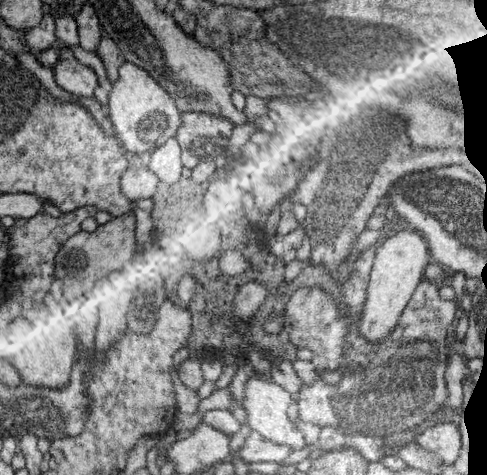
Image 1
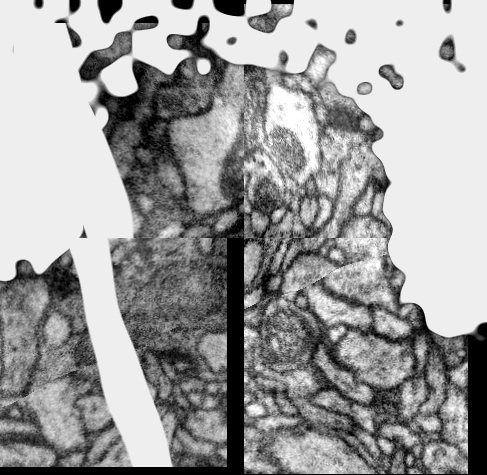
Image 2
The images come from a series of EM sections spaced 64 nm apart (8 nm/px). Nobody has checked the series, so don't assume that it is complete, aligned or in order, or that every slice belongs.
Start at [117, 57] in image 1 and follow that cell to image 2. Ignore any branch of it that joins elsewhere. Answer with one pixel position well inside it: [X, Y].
[295, 79]

